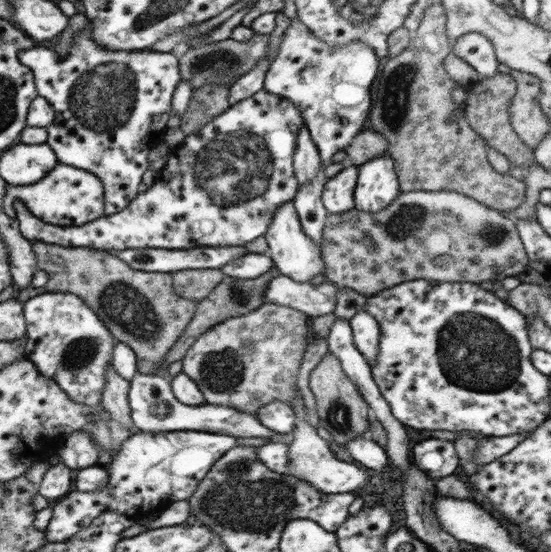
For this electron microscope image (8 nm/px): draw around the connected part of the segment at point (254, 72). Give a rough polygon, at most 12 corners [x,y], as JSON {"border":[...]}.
{"border":[[261,58],[229,89],[238,104],[263,89],[271,61]]}

